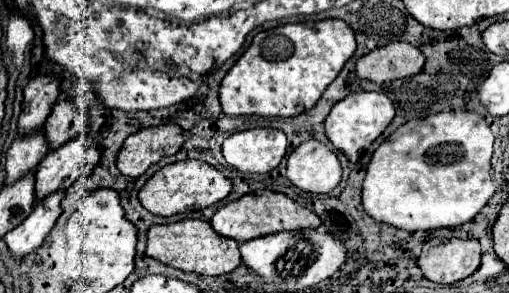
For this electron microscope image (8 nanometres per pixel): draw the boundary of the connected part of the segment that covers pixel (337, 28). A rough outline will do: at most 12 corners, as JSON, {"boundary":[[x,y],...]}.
{"boundary":[[344,20],[258,32],[226,116],[310,110],[356,52]]}

